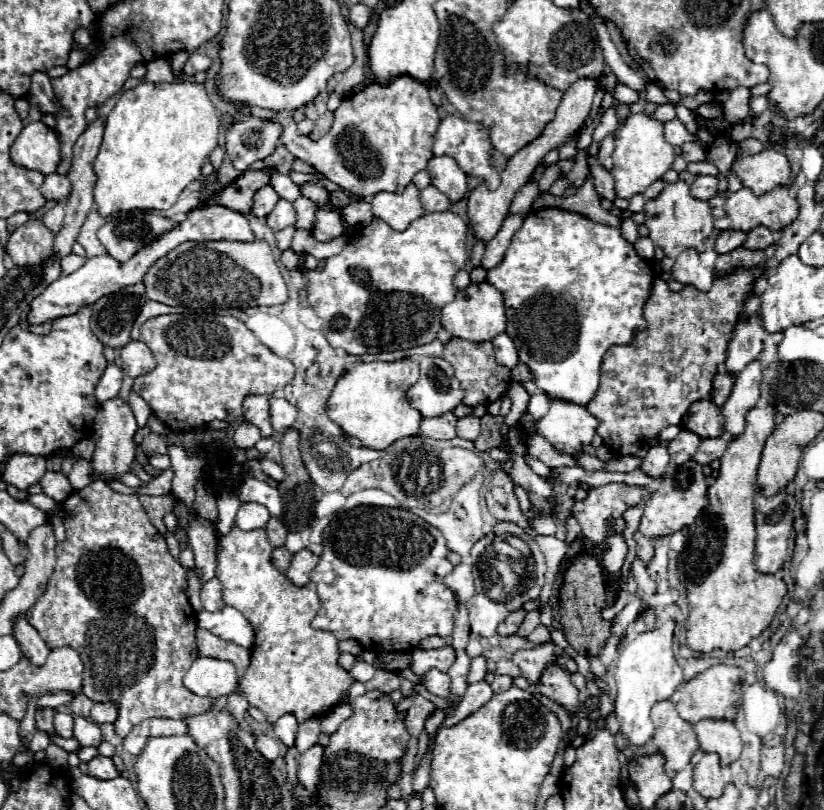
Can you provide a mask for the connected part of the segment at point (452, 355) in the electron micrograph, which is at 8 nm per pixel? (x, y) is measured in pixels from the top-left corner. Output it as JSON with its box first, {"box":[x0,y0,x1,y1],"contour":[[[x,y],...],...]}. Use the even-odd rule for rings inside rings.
{"box":[442,338,510,408],"contour":[[[452,338],[448,344],[444,344],[442,358],[454,366],[460,388],[464,390],[462,402],[470,408],[488,406],[490,402],[496,402],[510,388],[510,370],[494,360],[494,346],[490,342],[468,342],[462,338]]]}

